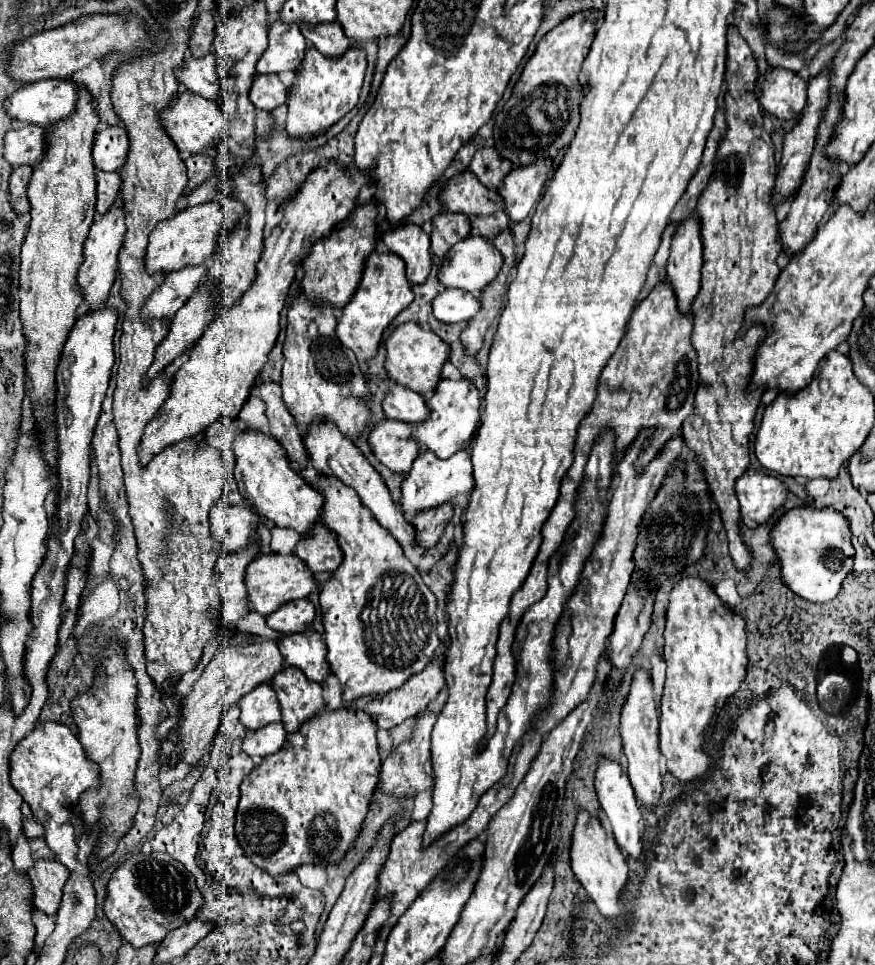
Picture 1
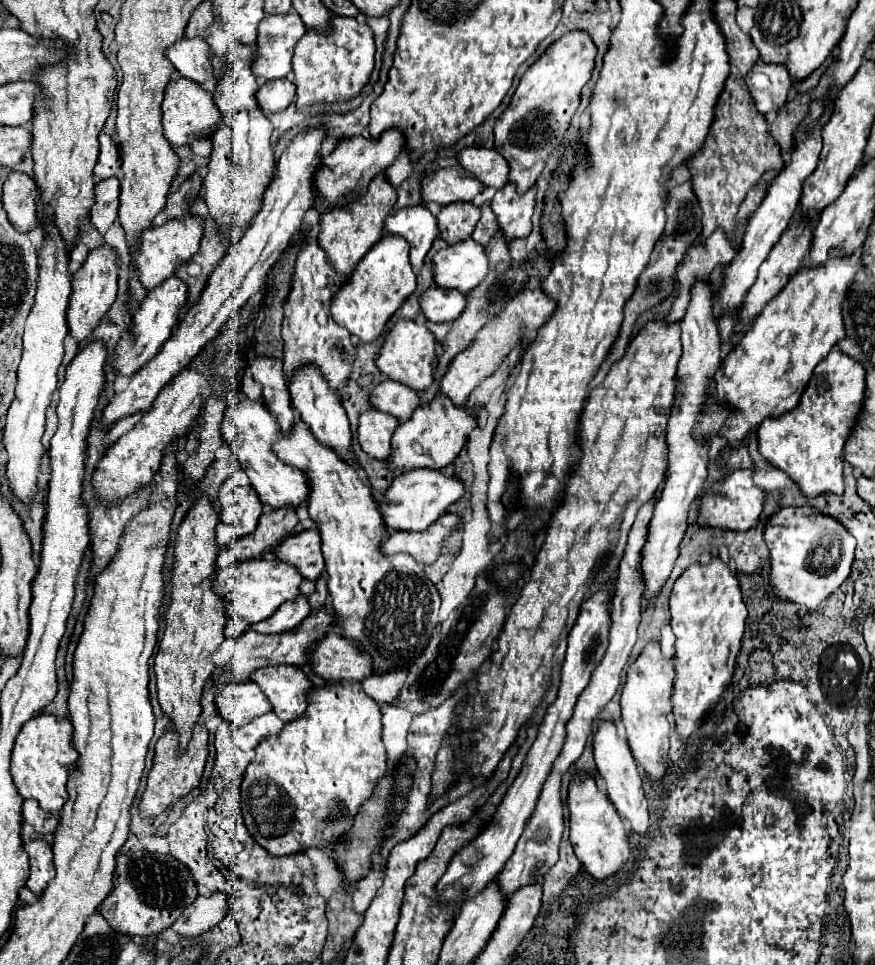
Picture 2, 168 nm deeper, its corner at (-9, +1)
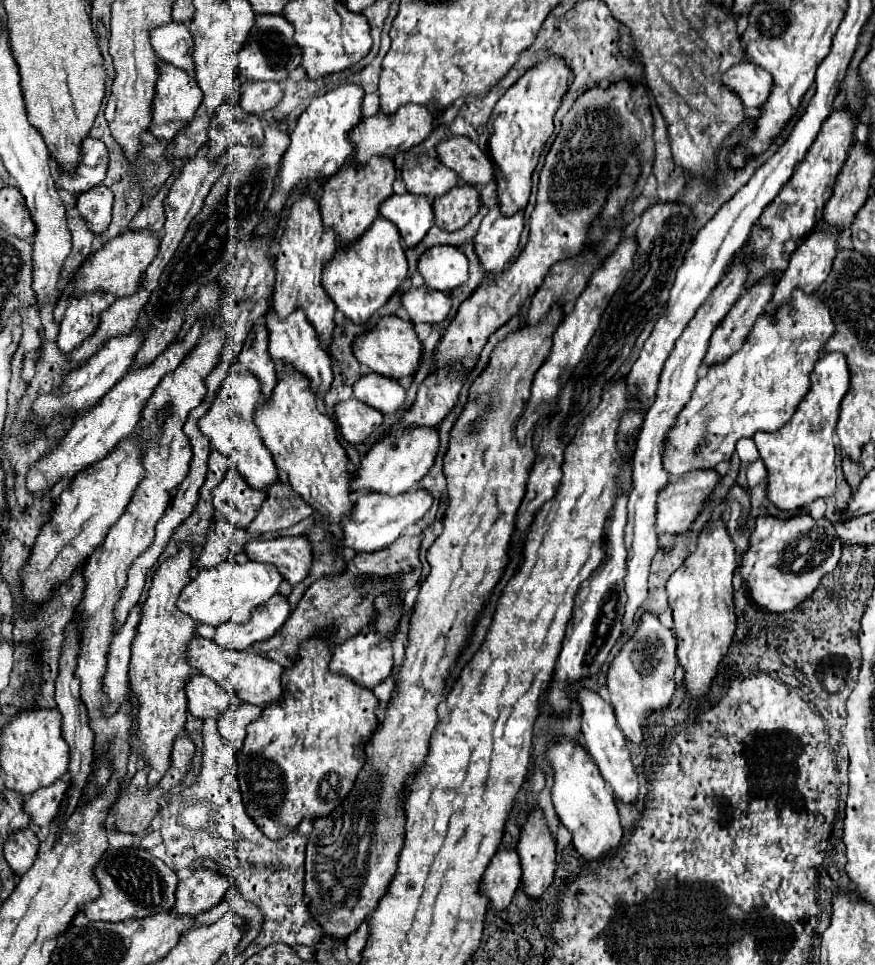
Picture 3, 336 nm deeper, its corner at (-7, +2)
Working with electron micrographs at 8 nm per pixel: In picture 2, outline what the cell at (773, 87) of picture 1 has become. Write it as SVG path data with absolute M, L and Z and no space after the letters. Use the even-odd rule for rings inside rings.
M760 60L746 74L746 82L758 112L766 116L776 114L786 104L792 86L792 78L786 74L784 66L768 66Z

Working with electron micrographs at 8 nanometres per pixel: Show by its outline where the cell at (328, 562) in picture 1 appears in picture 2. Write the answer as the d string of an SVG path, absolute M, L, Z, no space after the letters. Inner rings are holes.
M316 528L288 536L284 542L274 546L274 554L278 560L292 564L304 580L316 580L324 572L320 534Z

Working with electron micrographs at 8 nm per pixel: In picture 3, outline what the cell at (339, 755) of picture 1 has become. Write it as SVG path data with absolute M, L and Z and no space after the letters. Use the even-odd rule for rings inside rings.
M320 635L300 645L300 659L282 675L284 701L264 707L262 717L248 725L244 747L238 753L238 781L246 813L262 833L274 841L292 833L306 817L314 821L316 817L332 813L332 809L348 797L360 769L364 767L364 747L368 737L378 729L378 699L370 689L358 687L352 679L328 671L332 651L322 639L324 637Z

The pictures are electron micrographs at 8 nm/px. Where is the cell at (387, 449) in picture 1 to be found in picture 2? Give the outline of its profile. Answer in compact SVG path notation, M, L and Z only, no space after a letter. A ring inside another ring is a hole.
M370 408L358 418L358 444L368 456L382 460L386 454L390 454L390 436L394 434L396 426L396 418Z

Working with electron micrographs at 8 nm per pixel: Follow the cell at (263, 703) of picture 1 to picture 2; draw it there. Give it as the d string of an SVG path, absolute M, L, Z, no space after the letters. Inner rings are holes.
M254 682L224 684L214 696L214 704L218 714L230 720L234 726L244 726L250 722L250 718L270 710L270 702L266 702L266 696L262 690L258 690L258 686L254 686Z

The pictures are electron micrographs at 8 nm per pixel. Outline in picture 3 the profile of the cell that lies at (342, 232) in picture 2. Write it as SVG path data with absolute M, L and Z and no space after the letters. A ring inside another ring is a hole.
M372 157L366 165L356 165L348 161L334 177L324 183L324 193L320 197L320 215L326 229L336 231L338 243L342 247L358 241L360 233L364 233L374 219L378 217L380 205L394 193L392 183L396 179L394 163L388 157Z

